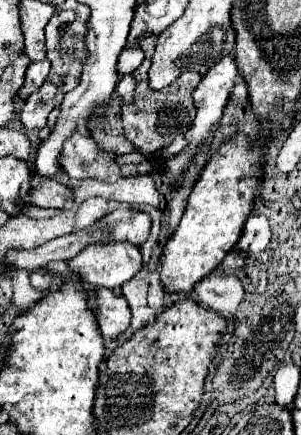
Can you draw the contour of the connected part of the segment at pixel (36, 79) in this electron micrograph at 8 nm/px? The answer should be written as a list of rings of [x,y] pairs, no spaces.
[[[48,59],[34,61],[34,63],[28,67],[28,71],[26,71],[26,83],[24,83],[24,87],[20,89],[20,95],[26,99],[32,91],[36,91],[36,89],[44,83],[48,71],[50,71],[50,61],[48,61]]]

